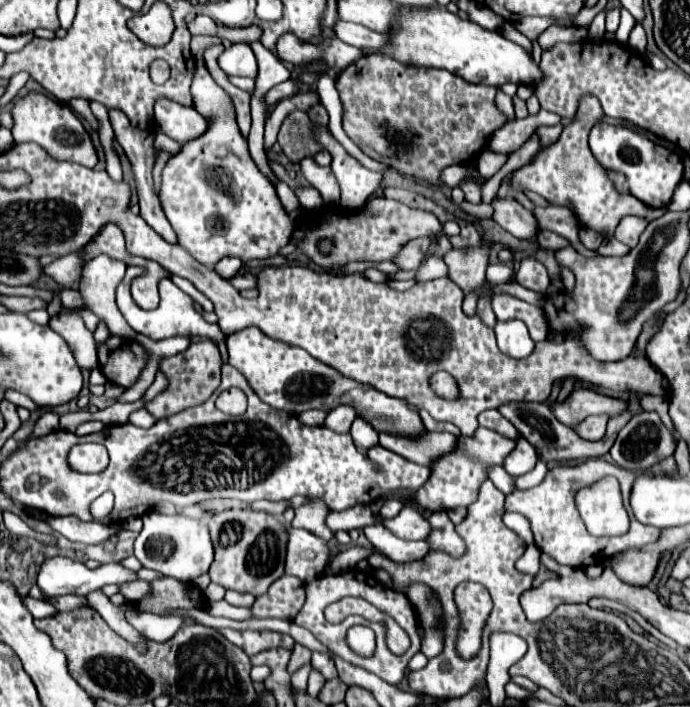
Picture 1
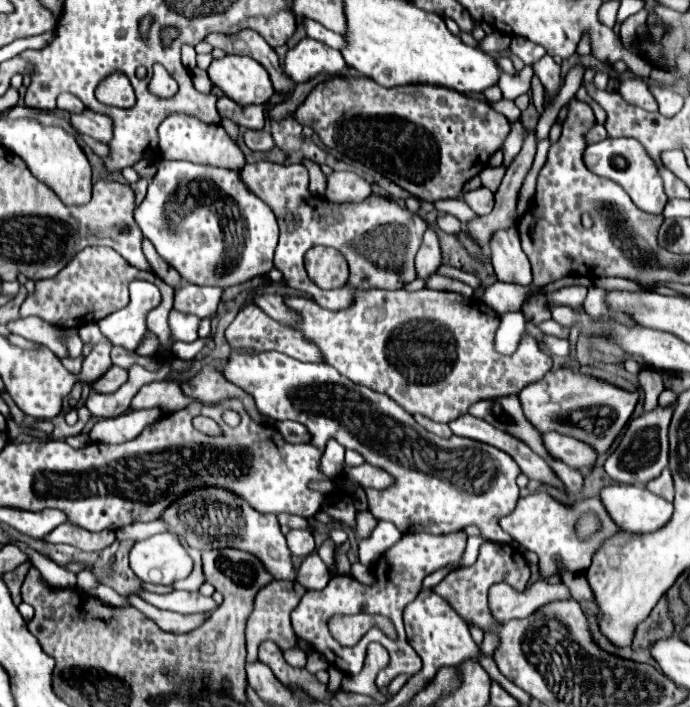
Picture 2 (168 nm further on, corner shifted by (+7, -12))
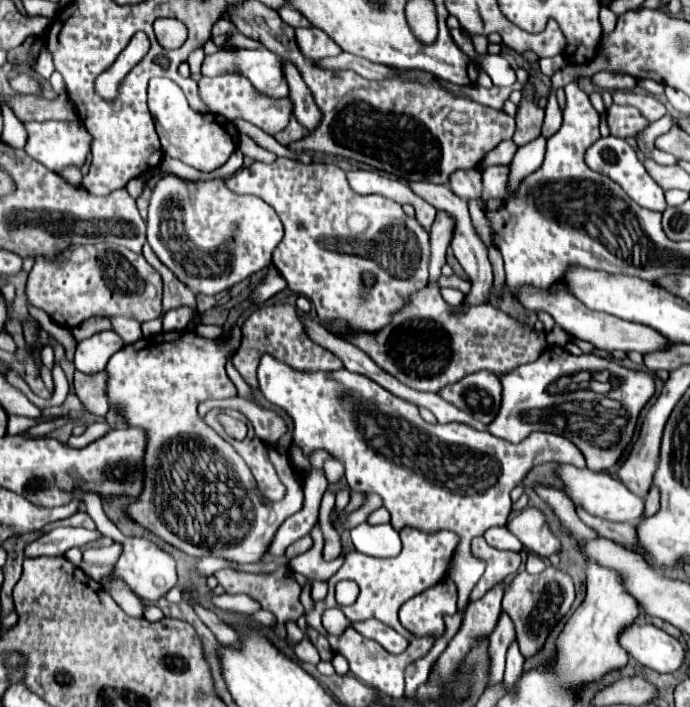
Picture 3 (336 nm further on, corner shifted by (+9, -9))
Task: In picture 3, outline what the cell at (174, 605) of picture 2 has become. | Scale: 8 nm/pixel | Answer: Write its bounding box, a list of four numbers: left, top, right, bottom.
[212,595,260,613]

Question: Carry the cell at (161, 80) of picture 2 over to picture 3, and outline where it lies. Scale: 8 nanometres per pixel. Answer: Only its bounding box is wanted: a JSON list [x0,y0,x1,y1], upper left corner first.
[147,79,236,173]

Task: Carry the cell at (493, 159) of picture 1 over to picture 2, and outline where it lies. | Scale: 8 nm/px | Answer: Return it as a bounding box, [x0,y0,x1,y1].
[503,120,524,168]

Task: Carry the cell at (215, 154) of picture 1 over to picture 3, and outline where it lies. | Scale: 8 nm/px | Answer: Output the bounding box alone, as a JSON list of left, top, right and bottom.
[148,175,284,295]

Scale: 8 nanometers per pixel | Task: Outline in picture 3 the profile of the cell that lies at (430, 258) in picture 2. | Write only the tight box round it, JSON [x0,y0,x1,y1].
[430,213,454,285]

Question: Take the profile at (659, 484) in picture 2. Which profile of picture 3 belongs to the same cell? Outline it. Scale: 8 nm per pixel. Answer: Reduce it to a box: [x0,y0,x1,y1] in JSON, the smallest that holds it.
[642,485,660,519]

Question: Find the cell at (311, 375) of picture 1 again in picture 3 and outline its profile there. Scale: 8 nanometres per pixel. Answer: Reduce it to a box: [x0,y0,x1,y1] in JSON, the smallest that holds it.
[258,355,586,611]

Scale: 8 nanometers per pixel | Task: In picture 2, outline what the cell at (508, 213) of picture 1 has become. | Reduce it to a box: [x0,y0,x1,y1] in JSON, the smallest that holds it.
[464,188,494,216]

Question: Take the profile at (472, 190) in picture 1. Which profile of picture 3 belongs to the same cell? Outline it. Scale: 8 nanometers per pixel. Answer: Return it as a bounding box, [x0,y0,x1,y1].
[512,83,544,145]

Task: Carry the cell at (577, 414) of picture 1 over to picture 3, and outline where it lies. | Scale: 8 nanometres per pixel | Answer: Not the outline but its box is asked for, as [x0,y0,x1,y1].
[486,345,656,471]

